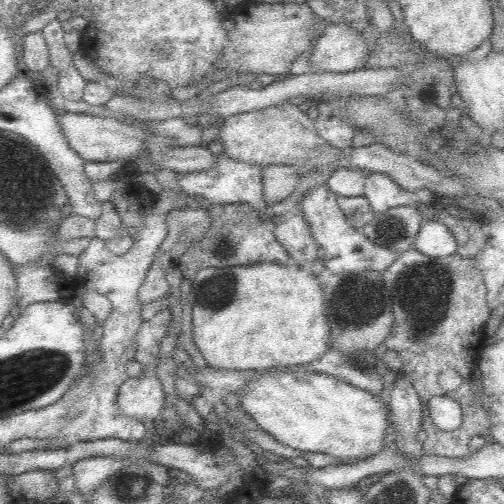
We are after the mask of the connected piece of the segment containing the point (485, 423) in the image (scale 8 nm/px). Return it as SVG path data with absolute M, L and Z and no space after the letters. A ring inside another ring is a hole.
M418 250L402 252L394 264L382 274L384 286L392 298L392 312L394 312L394 326L390 338L384 342L388 350L396 350L402 358L402 372L408 376L410 384L422 398L424 406L424 426L428 438L424 444L426 454L442 456L442 458L466 458L470 456L470 440L474 436L488 436L490 432L490 418L486 408L476 402L472 392L470 376L472 368L478 366L480 350L490 344L486 338L486 322L490 318L492 308L488 306L488 288L478 270L476 262L472 260L472 252L456 252L444 258L430 258ZM444 370L456 370L462 376L462 384L452 390L444 392L438 378ZM434 396L450 396L454 398L464 412L464 422L458 430L442 432L430 418L428 402Z

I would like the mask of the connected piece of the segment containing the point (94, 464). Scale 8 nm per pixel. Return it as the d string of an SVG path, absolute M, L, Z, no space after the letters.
M90 456L82 458L80 462L74 464L74 476L76 476L76 492L90 502L94 492L110 480L112 474L120 472L126 466L124 458L118 456Z

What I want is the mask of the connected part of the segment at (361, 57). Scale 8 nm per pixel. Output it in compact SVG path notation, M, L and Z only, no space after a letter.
M328 24L310 48L312 72L352 72L366 66L370 48L362 34L348 24Z

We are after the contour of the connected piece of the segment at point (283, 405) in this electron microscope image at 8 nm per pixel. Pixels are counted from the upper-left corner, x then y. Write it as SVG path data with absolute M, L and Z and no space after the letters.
M290 368L284 372L264 372L254 376L240 396L240 408L260 426L260 430L274 436L284 446L298 448L298 452L324 452L326 456L334 458L368 458L376 456L380 450L386 448L384 440L388 438L388 424L390 424L390 408L382 398L370 392L362 392L338 380L330 374L310 372L302 368Z

